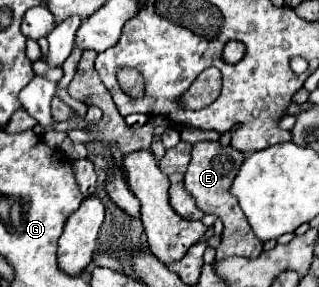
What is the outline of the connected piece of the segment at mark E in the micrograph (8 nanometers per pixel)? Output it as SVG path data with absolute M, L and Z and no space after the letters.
M203 141L193 145L191 153L191 163L185 173L185 189L195 197L197 207L205 213L215 213L221 217L225 229L221 235L221 245L217 247L217 259L229 257L229 255L239 255L247 259L255 259L263 251L263 243L257 241L255 233L249 229L247 231L247 219L243 211L237 205L237 199L231 197L229 185L233 181L233 173L237 173L237 165L243 161L243 153L235 151L233 147L223 147L219 141Z

